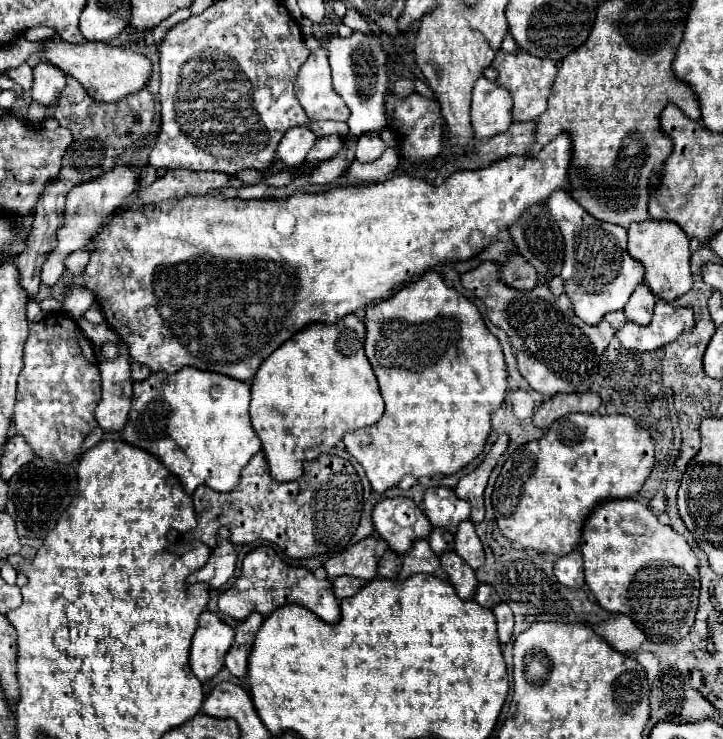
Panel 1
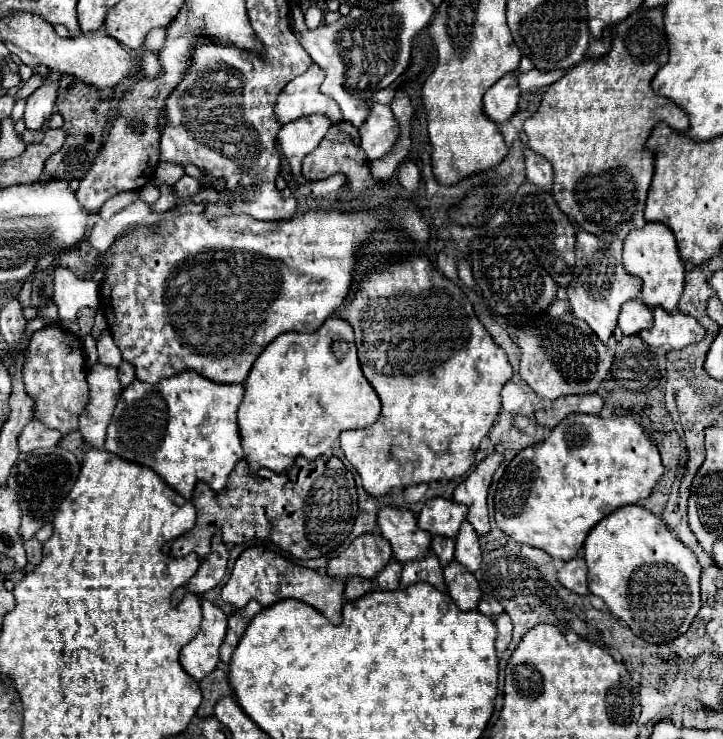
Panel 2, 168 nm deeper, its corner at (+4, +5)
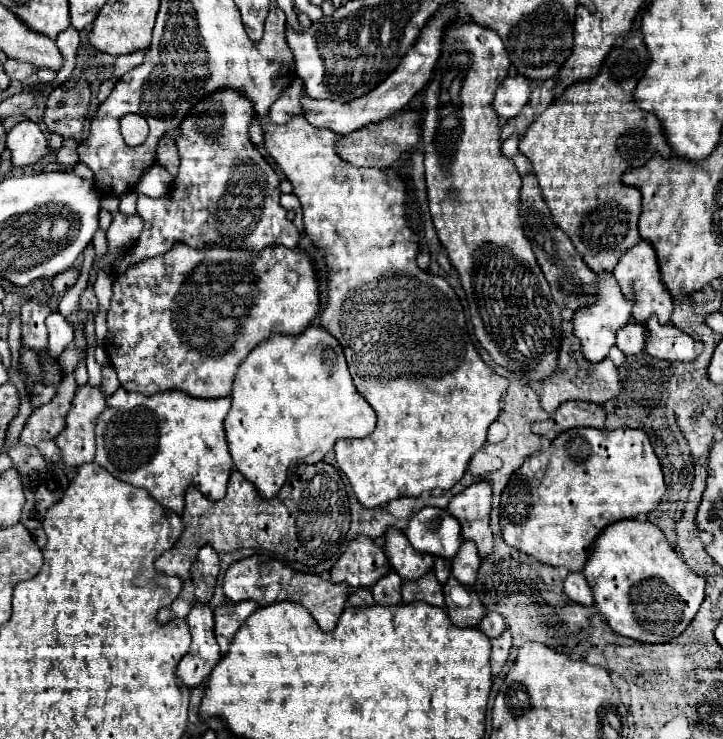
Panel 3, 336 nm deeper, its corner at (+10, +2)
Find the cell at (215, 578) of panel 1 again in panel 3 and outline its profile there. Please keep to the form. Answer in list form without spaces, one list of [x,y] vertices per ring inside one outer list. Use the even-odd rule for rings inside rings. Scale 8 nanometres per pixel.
[[[205,545],[199,549],[197,559],[191,567],[191,575],[183,581],[179,597],[171,605],[171,617],[185,617],[195,603],[209,603],[215,591],[219,575],[219,557],[213,547]]]

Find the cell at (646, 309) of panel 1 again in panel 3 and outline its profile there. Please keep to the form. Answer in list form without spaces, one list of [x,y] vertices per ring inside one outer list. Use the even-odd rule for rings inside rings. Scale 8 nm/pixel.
[[[627,323],[623,329],[617,333],[617,347],[625,355],[637,355],[645,349],[645,327],[639,323]]]

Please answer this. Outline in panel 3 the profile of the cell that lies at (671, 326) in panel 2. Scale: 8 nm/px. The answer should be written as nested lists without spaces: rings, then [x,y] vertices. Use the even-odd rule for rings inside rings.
[[[657,317],[649,319],[649,339],[645,351],[657,359],[665,361],[693,361],[701,351],[703,343],[691,339],[687,333],[679,331],[675,325],[659,325]]]

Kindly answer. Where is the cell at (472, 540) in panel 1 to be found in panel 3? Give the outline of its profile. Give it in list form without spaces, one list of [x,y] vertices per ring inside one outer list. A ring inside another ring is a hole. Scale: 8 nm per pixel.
[[[463,541],[461,551],[453,557],[451,561],[451,575],[465,587],[473,587],[475,579],[477,579],[477,569],[481,565],[481,557],[477,553],[477,547],[473,547],[473,543]]]

